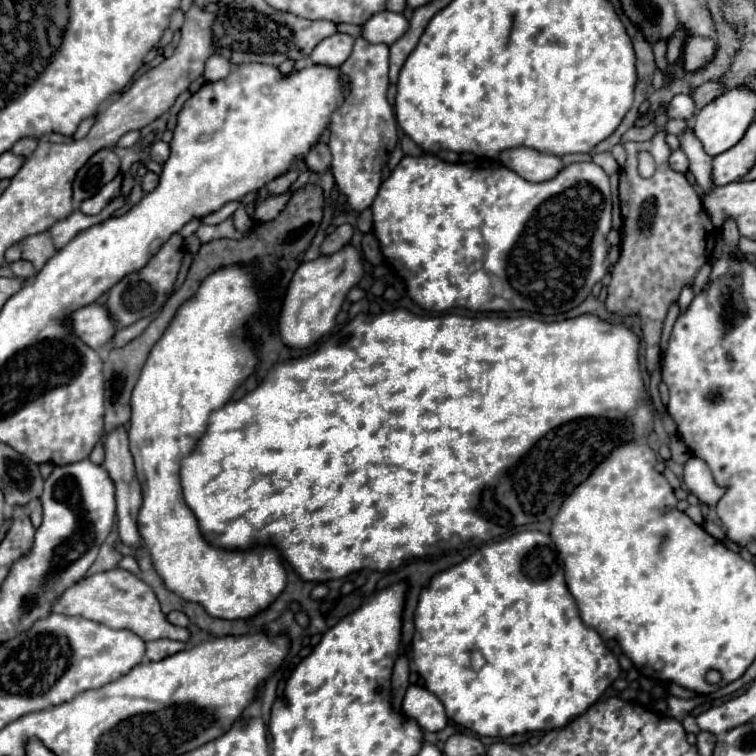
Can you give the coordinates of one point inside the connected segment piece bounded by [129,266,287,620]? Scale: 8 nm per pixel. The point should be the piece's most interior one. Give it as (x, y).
(195, 367)

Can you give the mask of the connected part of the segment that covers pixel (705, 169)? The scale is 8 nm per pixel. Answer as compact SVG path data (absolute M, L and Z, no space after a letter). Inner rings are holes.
M687 130L683 136L679 136L681 140L681 150L687 154L691 166L689 170L693 172L697 184L703 188L705 194L709 194L711 190L715 190L713 186L713 174L711 174L711 162L713 158L709 154L705 154L701 142L693 136L691 130Z

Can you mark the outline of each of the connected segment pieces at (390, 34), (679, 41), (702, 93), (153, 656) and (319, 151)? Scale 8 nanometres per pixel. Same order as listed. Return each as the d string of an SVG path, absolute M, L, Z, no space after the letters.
M383 10L381 14L373 14L373 18L369 18L363 24L361 38L365 38L371 44L385 42L387 46L391 46L397 38L401 38L401 34L405 34L407 28L409 28L409 22L403 14Z
M675 32L675 36L673 36L673 38L669 40L669 44L667 44L667 60L669 60L671 66L673 66L673 62L681 56L683 40L685 40L685 32Z
M707 82L707 84L699 86L699 88L691 94L691 98L695 100L697 110L701 110L701 108L707 106L709 102L713 102L717 96L721 96L725 90L727 90L727 88L725 88L723 84L719 84L719 82Z
M153 640L153 642L147 642L147 650L145 650L145 656L147 660L163 660L167 656L173 656L181 650L185 650L187 646L183 642L175 642L175 640Z
M317 142L311 152L305 156L305 164L307 164L307 170L311 172L327 172L331 168L331 154L329 154L329 146L323 144L323 142Z

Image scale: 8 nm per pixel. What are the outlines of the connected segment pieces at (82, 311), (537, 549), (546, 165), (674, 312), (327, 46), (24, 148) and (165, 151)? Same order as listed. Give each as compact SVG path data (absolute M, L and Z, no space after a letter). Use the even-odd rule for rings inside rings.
M99 304L77 308L73 314L69 314L69 326L77 338L81 338L93 350L105 346L115 332L115 320L109 316L107 308Z
M525 530L525 532L505 538L503 542L485 544L481 550L471 554L465 562L433 576L429 586L421 592L421 598L419 598L419 604L415 610L415 634L413 634L411 648L413 648L413 664L415 664L417 672L421 674L421 678L425 680L425 688L443 702L447 716L453 722L477 732L479 736L493 736L493 738L507 738L513 734L535 732L535 730L565 728L571 720L575 720L591 704L595 704L603 696L605 688L609 688L621 672L617 658L606 647L598 632L581 622L577 606L575 606L575 598L569 594L569 590L565 586L565 572L563 572L563 564L561 564L559 556L557 556L557 548L555 548L553 540L549 538L549 534L543 534L539 530ZM471 650L479 650L487 660L487 664L479 672L473 672L469 668L469 652Z
M525 146L515 148L515 150L505 150L499 160L503 166L517 172L521 178L525 178L529 182L553 180L565 168L565 164L559 156L541 154L531 148L525 148Z
M673 302L671 308L669 308L669 314L665 318L665 324L663 324L663 336L661 336L661 350L663 352L665 352L665 344L667 344L667 338L671 334L671 328L673 328L673 322L677 320L677 316L679 316L679 304Z
M333 34L325 40L321 40L315 50L309 54L309 58L315 64L327 64L327 66L341 66L351 50L353 50L353 42L355 38L349 34Z
M21 138L21 140L11 148L11 152L27 158L27 156L33 154L35 148L37 148L37 138Z
M161 140L155 142L155 144L151 146L151 160L163 164L167 158L169 158L169 144L165 144L165 142L161 142Z

